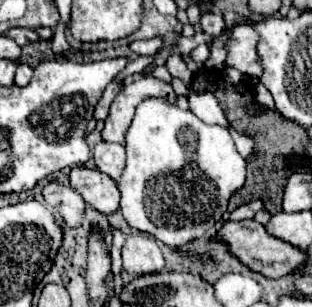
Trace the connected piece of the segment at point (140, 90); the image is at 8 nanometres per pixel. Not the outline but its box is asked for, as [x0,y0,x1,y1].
[102,76,176,144]

